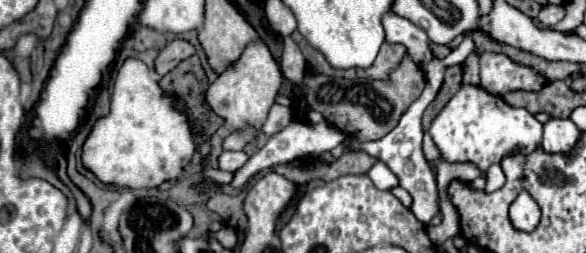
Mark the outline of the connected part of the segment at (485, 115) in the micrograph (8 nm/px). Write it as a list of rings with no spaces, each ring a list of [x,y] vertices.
[[[463,85],[453,99],[447,103],[447,107],[443,107],[443,111],[433,119],[428,133],[433,137],[441,159],[447,163],[473,163],[481,169],[481,175],[487,177],[487,169],[493,163],[501,163],[503,157],[507,155],[529,155],[537,149],[541,149],[541,135],[543,135],[543,125],[527,111],[527,109],[517,109],[511,107],[503,101],[503,97],[499,95],[491,95],[481,87],[473,87],[473,85]]]

